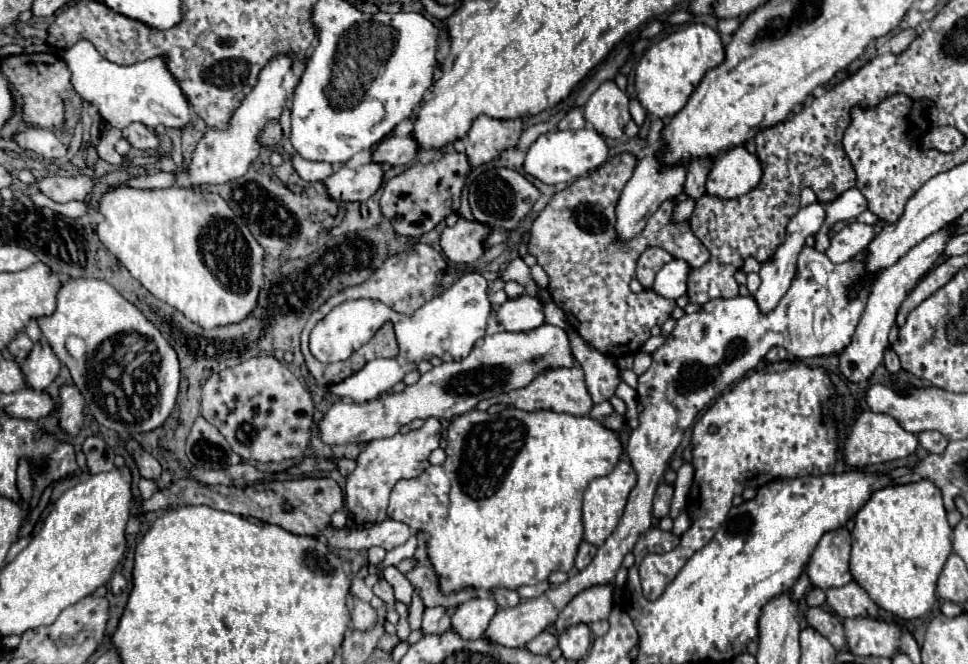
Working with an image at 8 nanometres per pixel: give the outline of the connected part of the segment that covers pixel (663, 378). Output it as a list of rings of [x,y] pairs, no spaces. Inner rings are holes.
[[[804,246],[798,258],[796,278],[770,314],[762,314],[752,296],[736,296],[710,300],[702,304],[698,312],[676,320],[672,334],[652,354],[652,366],[638,378],[636,392],[644,408],[638,418],[640,424],[636,430],[632,430],[626,444],[626,454],[638,476],[638,482],[628,496],[628,504],[618,528],[598,548],[586,570],[574,574],[564,584],[546,590],[538,598],[520,602],[516,608],[500,608],[484,632],[490,642],[506,648],[522,648],[544,628],[552,626],[558,612],[578,592],[614,582],[614,576],[622,566],[622,558],[634,550],[640,534],[652,526],[652,498],[674,450],[684,436],[684,430],[694,424],[698,412],[704,410],[718,394],[740,380],[746,372],[756,368],[770,348],[782,346],[796,358],[816,358],[840,354],[842,348],[850,344],[874,280],[868,276],[864,266],[866,254],[868,250],[864,248],[856,254],[854,260],[832,264],[824,254]],[[860,282],[864,282],[864,286],[860,286],[856,296],[850,298],[848,288]]]

